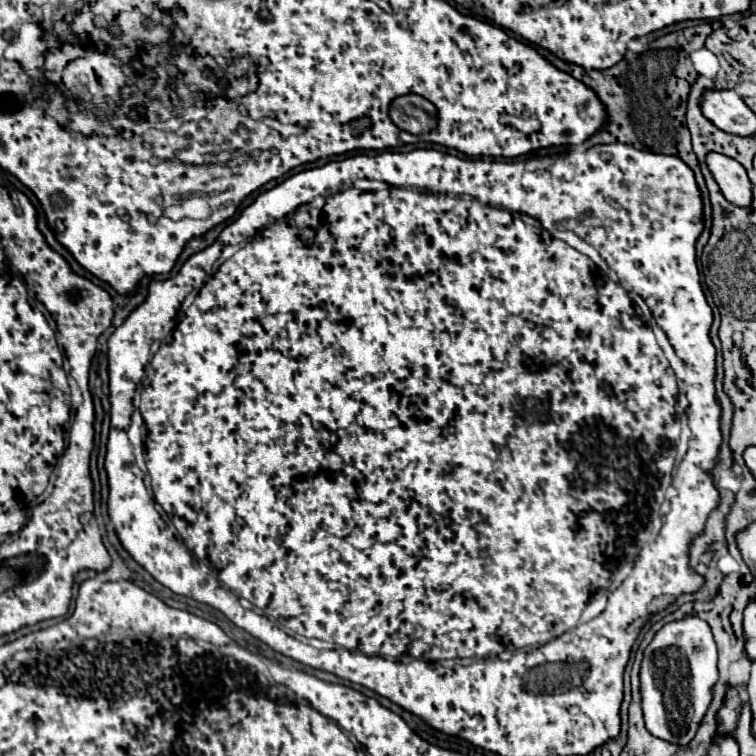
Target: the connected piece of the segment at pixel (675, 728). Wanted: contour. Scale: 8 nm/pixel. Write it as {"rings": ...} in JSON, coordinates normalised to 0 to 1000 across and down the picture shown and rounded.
{"rings":[[[919,813],[877,827],[851,861],[845,898],[858,970],[896,985],[909,985],[933,946],[940,927],[940,909],[948,901],[948,856],[938,827]]]}

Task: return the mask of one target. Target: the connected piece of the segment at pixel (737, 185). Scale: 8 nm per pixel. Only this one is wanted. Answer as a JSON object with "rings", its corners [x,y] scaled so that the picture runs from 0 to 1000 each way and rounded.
{"rings":[[[940,200],[933,208],[933,216],[964,269],[980,274],[993,269],[993,242],[988,237],[985,224],[972,210]]]}

